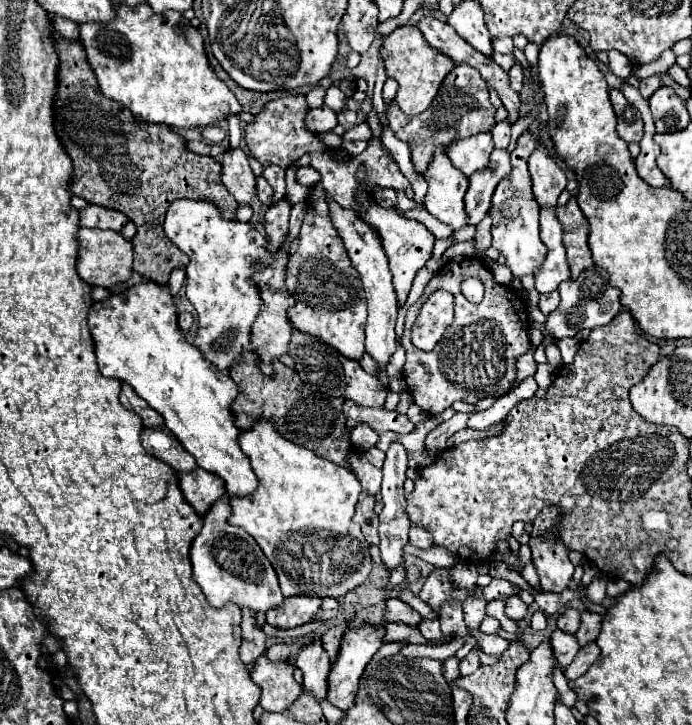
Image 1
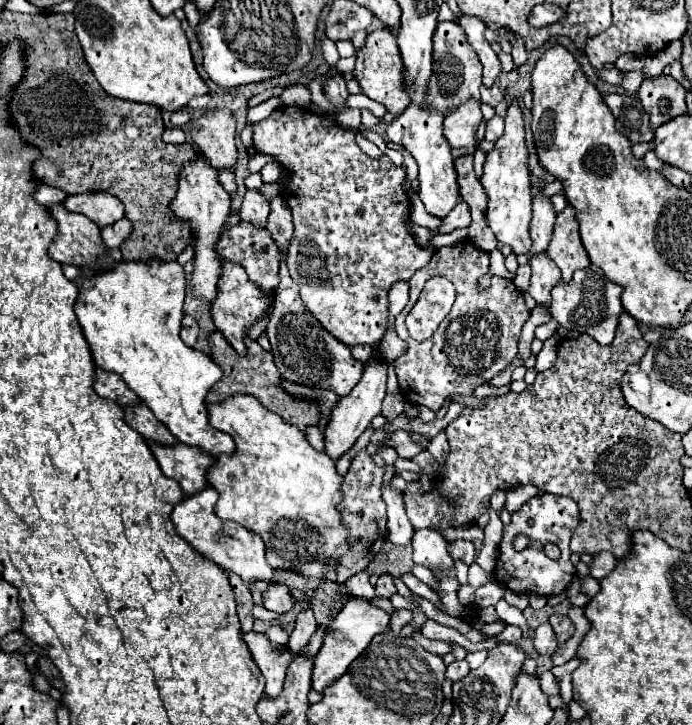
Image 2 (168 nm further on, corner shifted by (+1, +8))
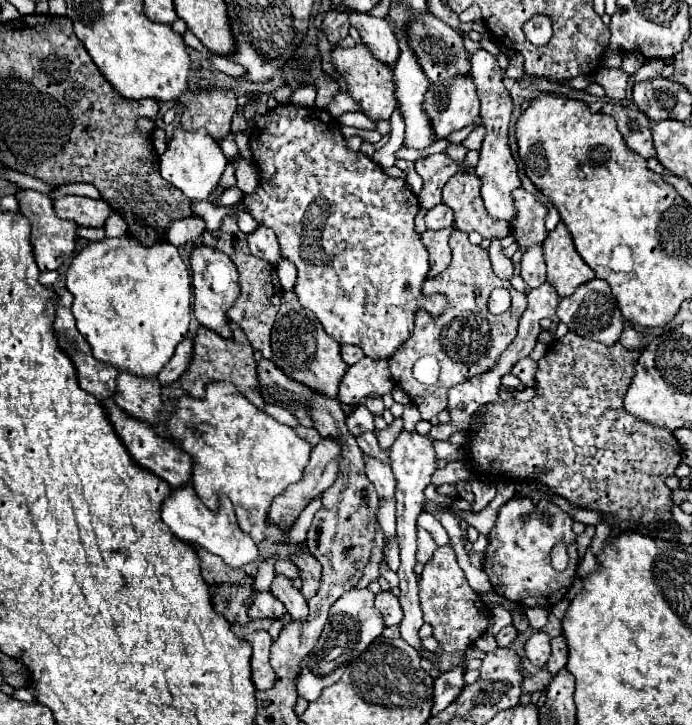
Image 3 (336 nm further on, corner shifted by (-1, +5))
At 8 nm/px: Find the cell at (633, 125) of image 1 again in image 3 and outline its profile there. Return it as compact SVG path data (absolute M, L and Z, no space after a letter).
M605 104L601 108L601 112L615 118L617 130L623 134L627 148L631 148L645 160L655 156L649 118L641 110L637 110L633 106L623 106L623 104Z

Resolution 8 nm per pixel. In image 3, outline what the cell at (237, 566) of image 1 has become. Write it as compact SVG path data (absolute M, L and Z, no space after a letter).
M185 484L183 488L175 488L169 494L169 498L161 506L161 518L163 518L163 522L171 528L171 532L179 540L189 542L193 546L201 546L207 552L217 554L231 568L243 568L245 564L249 564L249 562L253 562L253 560L259 558L259 550L257 550L255 542L251 540L251 536L247 532L243 532L239 528L237 518L235 518L235 512L231 508L231 502L229 500L219 500L217 512L211 512L197 498L197 494L193 492L191 484Z

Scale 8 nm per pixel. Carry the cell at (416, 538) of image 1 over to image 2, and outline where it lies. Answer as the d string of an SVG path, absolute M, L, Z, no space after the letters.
M383 483L383 501L387 503L387 539L395 545L409 545L415 529L405 513L405 505L403 505L403 495L397 489L391 489L389 483Z

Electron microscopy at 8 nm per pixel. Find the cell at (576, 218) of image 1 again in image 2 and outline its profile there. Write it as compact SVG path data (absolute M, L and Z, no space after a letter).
M571 205L557 213L557 223L553 229L553 239L547 247L547 255L559 265L565 283L571 281L577 269L585 269L591 263L585 247L581 245L575 209Z

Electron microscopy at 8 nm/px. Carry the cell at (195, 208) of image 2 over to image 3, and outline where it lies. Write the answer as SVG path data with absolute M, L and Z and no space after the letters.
M177 126L173 130L173 136L167 142L165 154L159 158L159 174L163 180L179 188L187 198L195 200L209 200L213 190L217 188L221 174L227 166L227 158L223 156L219 144L207 136L203 130L185 130L183 126Z

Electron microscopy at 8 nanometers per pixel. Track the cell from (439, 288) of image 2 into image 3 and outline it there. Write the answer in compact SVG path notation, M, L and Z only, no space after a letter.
M279 104L273 110L269 110L267 114L257 114L255 116L255 126L249 134L249 148L253 154L253 162L259 170L259 186L253 194L245 194L245 210L263 226L271 228L279 240L281 246L281 254L283 258L287 258L291 264L295 264L299 276L297 276L297 284L295 284L295 294L301 302L303 308L311 310L317 320L323 324L323 330L335 338L339 344L355 344L359 346L365 356L369 356L371 360L383 360L383 358L391 358L393 352L405 344L405 340L411 336L413 326L415 326L415 312L417 310L425 310L433 316L441 314L445 308L445 296L443 294L433 294L433 296L423 296L421 286L423 280L427 278L427 268L429 268L429 256L425 246L421 244L421 238L415 234L413 230L413 218L419 212L419 200L417 196L411 192L411 188L407 186L405 180L395 180L389 178L383 168L379 164L375 164L369 156L361 154L361 152L351 152L345 146L345 138L339 130L339 122L321 108L303 108L303 106L291 106L291 104Z

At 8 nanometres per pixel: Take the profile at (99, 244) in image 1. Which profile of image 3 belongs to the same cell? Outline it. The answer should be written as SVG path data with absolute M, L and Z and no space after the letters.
M19 190L15 194L17 202L19 202L19 212L23 216L29 218L31 222L31 246L33 246L33 256L37 262L37 268L41 272L49 272L49 270L57 270L67 256L71 256L71 252L75 250L75 240L77 240L77 224L71 220L61 220L55 216L53 212L53 204L51 198L35 192L35 190Z

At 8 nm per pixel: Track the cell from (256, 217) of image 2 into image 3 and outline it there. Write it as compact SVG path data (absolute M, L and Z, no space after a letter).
M259 224L259 228L247 240L249 240L249 250L253 256L267 260L271 266L279 264L281 252L279 252L279 244L271 228L265 228Z

